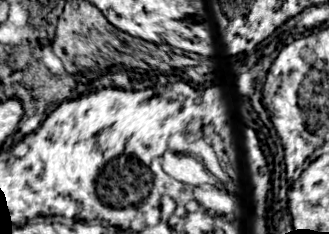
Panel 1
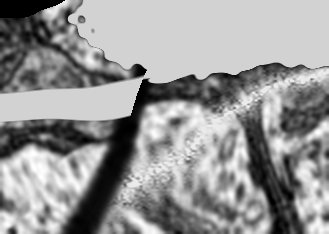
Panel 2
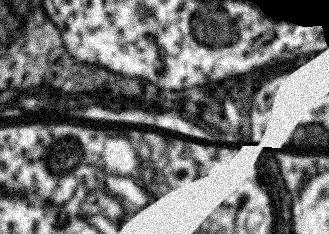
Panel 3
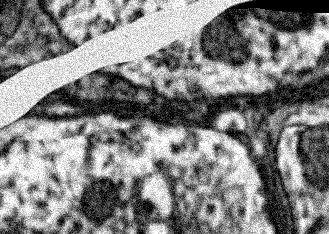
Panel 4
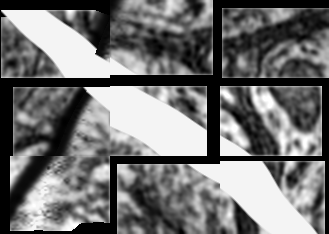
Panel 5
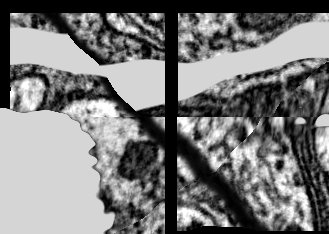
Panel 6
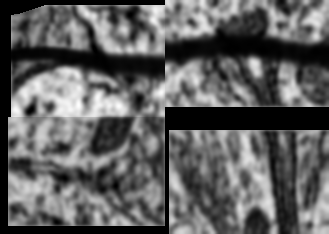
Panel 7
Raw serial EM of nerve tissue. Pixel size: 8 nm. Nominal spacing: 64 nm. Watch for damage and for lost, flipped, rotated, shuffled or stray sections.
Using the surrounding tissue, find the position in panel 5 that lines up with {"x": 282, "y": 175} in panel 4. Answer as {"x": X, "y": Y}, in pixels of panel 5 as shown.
{"x": 261, "y": 120}

